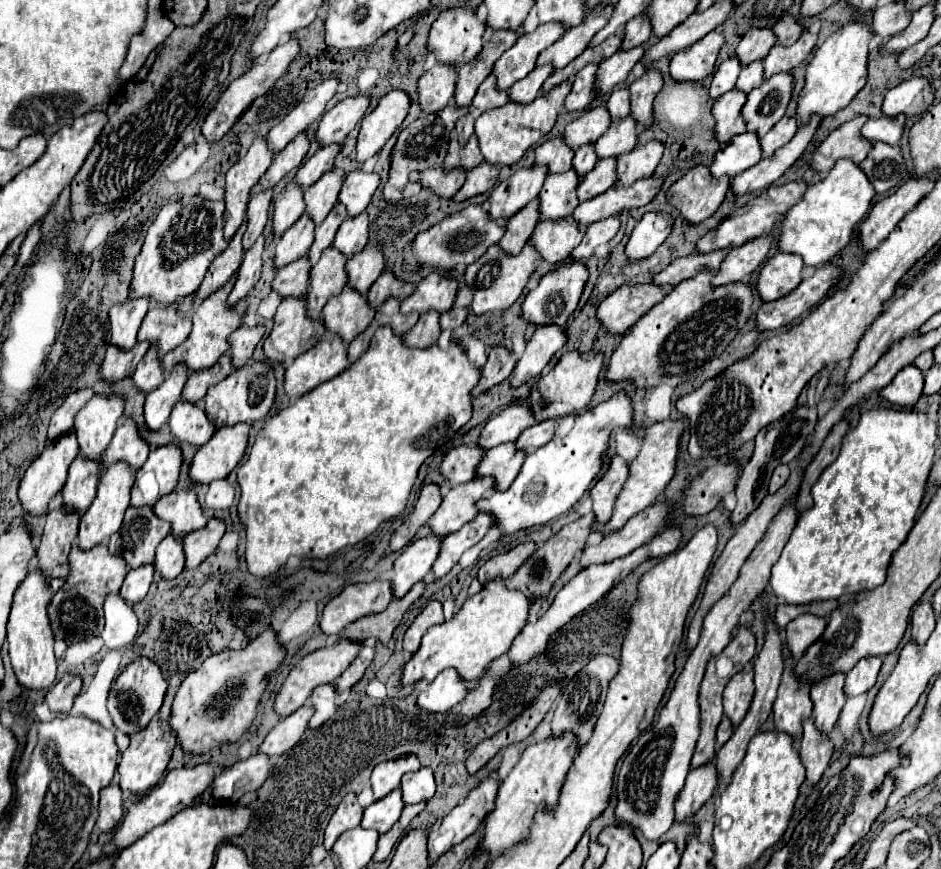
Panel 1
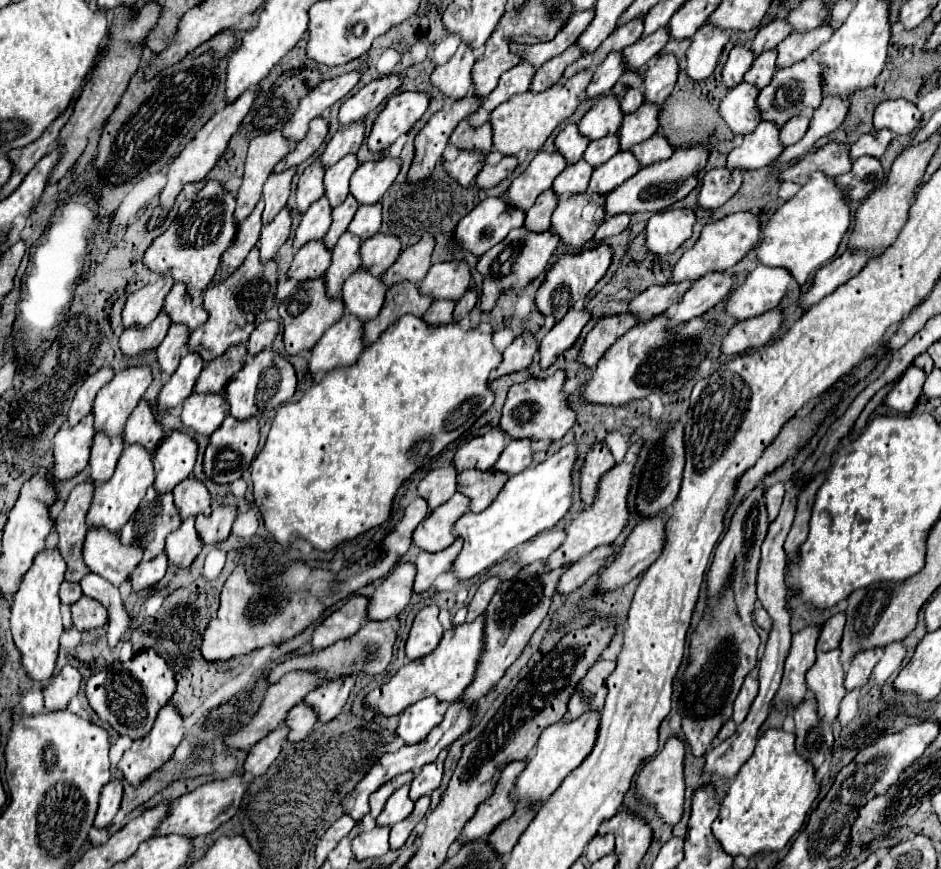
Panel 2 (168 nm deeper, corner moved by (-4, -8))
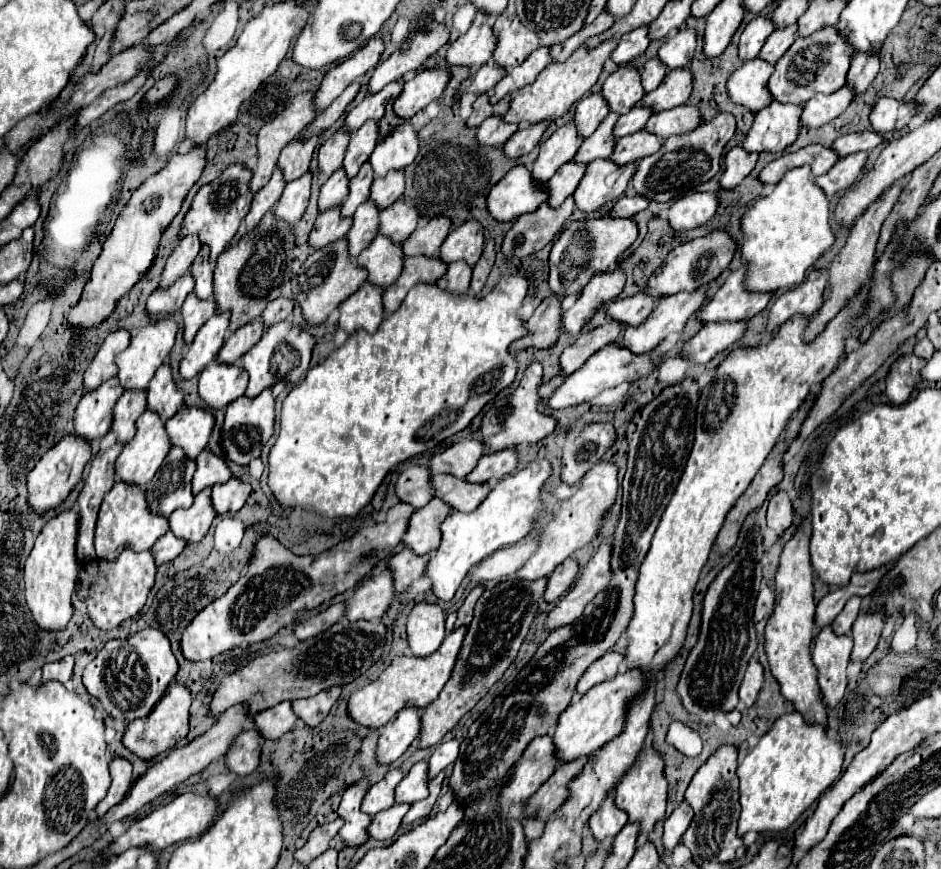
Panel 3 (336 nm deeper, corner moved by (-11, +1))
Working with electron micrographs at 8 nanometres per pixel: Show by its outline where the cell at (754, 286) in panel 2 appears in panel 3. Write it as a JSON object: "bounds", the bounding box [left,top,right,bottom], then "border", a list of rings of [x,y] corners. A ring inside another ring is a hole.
{"bounds":[696,269,770,323],"border":[[[744,269],[730,273],[710,301],[700,307],[696,319],[702,323],[744,321],[760,313],[768,305],[770,293],[748,293],[744,289],[744,273]]]}

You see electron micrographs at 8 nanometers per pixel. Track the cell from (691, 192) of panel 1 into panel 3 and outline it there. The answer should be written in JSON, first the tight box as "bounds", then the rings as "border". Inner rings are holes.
{"bounds":[720,145,758,189],"border":[[[742,145],[732,147],[726,153],[726,171],[722,173],[720,179],[722,189],[734,189],[738,183],[742,183],[742,179],[754,169],[756,161],[758,161],[758,153],[746,151]]]}

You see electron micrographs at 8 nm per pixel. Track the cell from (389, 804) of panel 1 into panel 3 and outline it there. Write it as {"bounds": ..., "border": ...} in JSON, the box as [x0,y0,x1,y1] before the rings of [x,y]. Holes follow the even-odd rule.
{"bounds":[396,761,428,803],"border":[[[418,761],[396,787],[396,803],[416,803],[428,797],[428,761]]]}

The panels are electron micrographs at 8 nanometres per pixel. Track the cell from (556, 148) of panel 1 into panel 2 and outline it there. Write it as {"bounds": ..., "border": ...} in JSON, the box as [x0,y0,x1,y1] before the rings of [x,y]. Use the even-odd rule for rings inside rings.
{"bounds":[555,124,589,164],"border":[[[575,124],[565,126],[557,134],[557,138],[555,138],[555,150],[567,160],[567,164],[579,162],[581,156],[583,156],[583,152],[585,152],[585,148],[587,148],[587,144],[589,144],[589,140],[579,134],[579,130],[577,130]]]}

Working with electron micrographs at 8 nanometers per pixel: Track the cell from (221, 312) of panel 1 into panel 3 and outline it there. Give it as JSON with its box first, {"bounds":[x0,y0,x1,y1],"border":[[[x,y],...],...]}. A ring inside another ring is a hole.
{"bounds":[214,211,294,331],"border":[[[268,211],[250,235],[238,239],[236,245],[230,245],[218,257],[214,269],[214,299],[218,301],[218,311],[232,313],[230,331],[258,319],[266,303],[282,295],[292,277],[290,265],[294,261],[294,247],[294,227],[288,223],[278,223],[278,219],[274,219],[274,211]]]}

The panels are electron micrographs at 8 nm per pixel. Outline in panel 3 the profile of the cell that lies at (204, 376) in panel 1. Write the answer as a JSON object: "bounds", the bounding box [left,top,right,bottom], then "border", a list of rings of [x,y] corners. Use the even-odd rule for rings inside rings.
{"bounds":[218,319,264,363],"border":[[[256,319],[254,323],[246,323],[246,327],[240,327],[238,331],[230,333],[224,347],[218,353],[220,363],[236,363],[240,355],[244,355],[264,333],[262,319]]]}

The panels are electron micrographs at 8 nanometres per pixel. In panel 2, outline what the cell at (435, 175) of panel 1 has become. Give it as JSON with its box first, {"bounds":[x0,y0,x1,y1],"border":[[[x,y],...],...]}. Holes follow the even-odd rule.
{"bounds":[443,152,485,188],"border":[[[459,152],[459,156],[453,162],[443,162],[443,170],[449,172],[449,176],[459,182],[461,188],[471,186],[473,178],[477,176],[477,172],[483,168],[485,158],[477,152]]]}

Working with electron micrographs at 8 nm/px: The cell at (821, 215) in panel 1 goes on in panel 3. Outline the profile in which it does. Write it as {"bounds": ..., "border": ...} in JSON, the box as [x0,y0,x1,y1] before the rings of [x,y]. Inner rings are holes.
{"bounds":[740,167,836,293],"border":[[[798,167],[786,171],[774,191],[768,197],[758,199],[742,217],[740,217],[742,237],[740,237],[740,255],[746,265],[746,279],[744,287],[750,293],[774,293],[780,289],[790,289],[802,283],[806,271],[814,265],[814,261],[832,247],[836,233],[830,223],[830,207],[824,191],[814,183],[814,175],[810,167]]]}

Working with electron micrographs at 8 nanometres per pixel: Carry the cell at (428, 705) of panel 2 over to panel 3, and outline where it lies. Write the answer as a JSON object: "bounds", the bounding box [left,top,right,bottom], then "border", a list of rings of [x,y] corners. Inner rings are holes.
{"bounds":[376,707,420,765],"border":[[[406,707],[400,713],[396,713],[394,719],[390,719],[382,733],[378,735],[376,745],[376,763],[378,765],[390,765],[396,761],[406,747],[412,745],[412,741],[420,733],[420,713],[414,707]]]}

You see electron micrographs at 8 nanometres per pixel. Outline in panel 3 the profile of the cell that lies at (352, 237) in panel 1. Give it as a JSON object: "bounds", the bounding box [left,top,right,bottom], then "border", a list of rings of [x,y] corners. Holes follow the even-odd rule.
{"bounds":[370,171,404,209],"border":[[[390,171],[384,179],[374,179],[372,183],[372,195],[370,199],[376,203],[378,209],[390,207],[396,199],[400,199],[404,193],[404,171]]]}

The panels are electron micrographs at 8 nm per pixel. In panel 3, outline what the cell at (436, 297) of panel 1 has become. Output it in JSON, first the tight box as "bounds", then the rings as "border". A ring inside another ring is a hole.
{"bounds":[440,219,484,267],"border":[[[470,219],[448,233],[446,241],[440,247],[440,259],[446,263],[462,259],[470,267],[474,267],[474,263],[482,255],[482,247],[484,247],[484,227],[478,221]]]}

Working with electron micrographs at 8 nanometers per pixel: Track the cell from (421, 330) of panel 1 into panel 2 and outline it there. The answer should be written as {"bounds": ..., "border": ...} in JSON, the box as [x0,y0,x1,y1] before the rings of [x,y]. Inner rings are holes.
{"bounds":[423,300,455,326],"border":[[[437,300],[429,306],[423,320],[429,326],[445,326],[445,324],[451,322],[453,308],[455,308],[455,302],[451,302],[451,300]]]}

